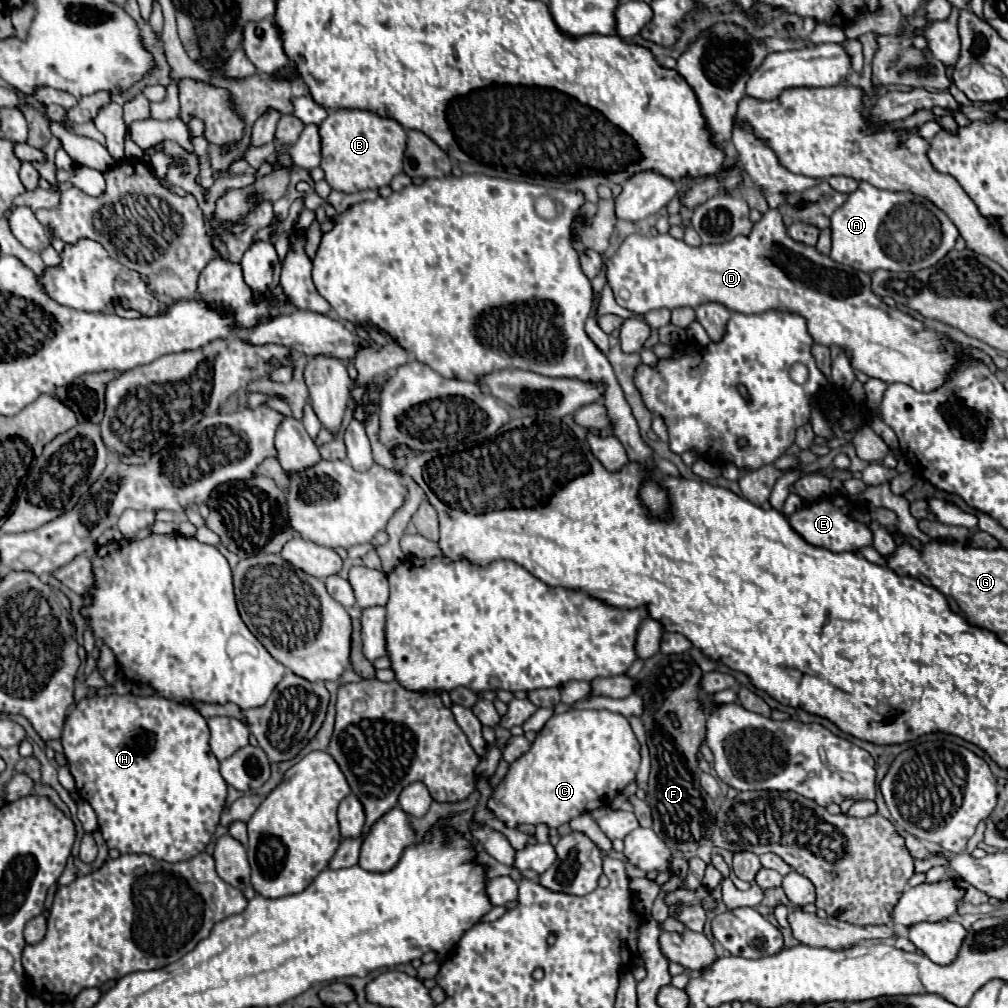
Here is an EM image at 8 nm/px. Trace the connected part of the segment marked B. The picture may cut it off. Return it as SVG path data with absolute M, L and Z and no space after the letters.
M330 110L328 118L320 124L322 138L322 170L326 172L326 180L332 190L338 192L360 192L360 190L378 190L388 186L390 180L402 172L402 160L406 150L406 130L390 118L380 118L366 110Z

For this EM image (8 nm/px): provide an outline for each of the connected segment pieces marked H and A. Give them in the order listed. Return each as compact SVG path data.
M110 694L110 696L92 696L92 698L84 698L76 704L76 708L68 714L66 722L64 722L64 730L62 730L62 746L64 746L64 754L68 758L68 768L72 772L72 776L76 778L76 786L78 792L84 800L90 802L90 806L94 808L96 816L98 816L98 826L100 832L108 844L108 848L116 848L122 854L148 854L154 856L158 860L166 860L166 862L182 862L182 860L190 860L196 854L204 852L206 844L210 842L218 820L220 820L220 812L226 806L226 782L218 770L218 760L216 756L210 752L208 748L208 726L206 726L206 718L198 714L198 710L194 710L192 706L182 706L176 704L172 700L160 698L160 696L134 696L134 694L126 694L126 696L118 696L118 694Z
M860 182L858 190L834 212L830 234L830 258L868 274L876 270L916 272L934 266L954 248L960 236L952 220L930 200L910 192L880 190L868 182Z

